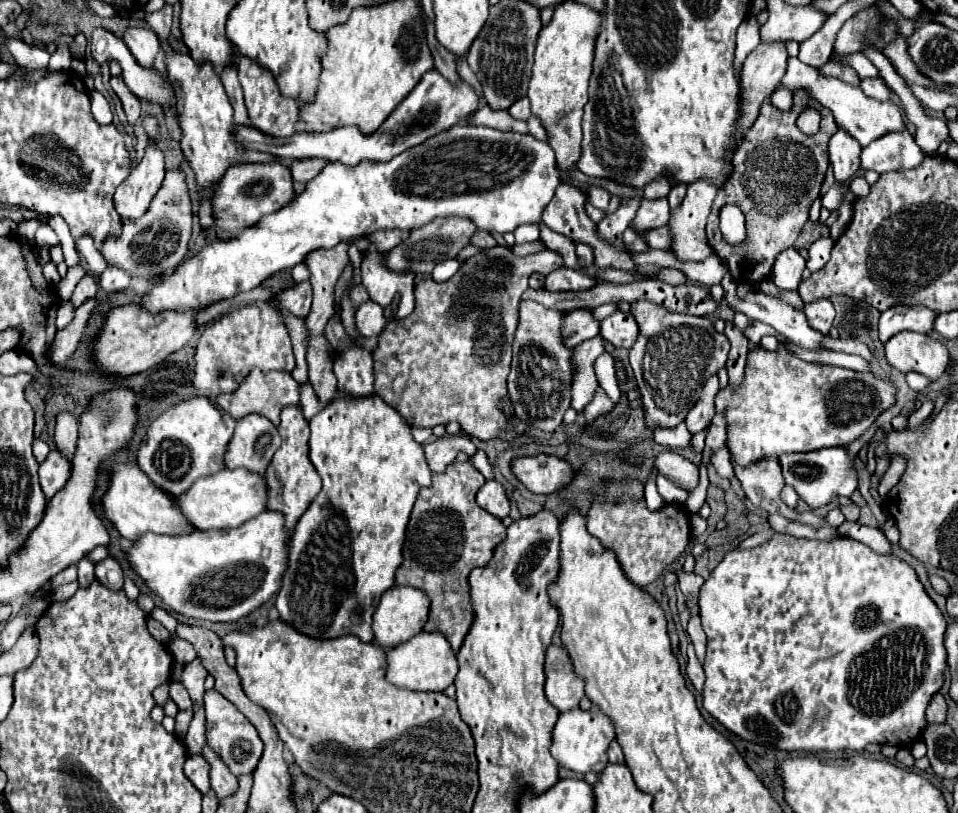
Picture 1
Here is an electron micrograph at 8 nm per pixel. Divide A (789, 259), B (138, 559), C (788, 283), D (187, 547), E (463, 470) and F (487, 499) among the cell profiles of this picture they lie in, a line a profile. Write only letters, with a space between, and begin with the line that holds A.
A C
B D
E
F

